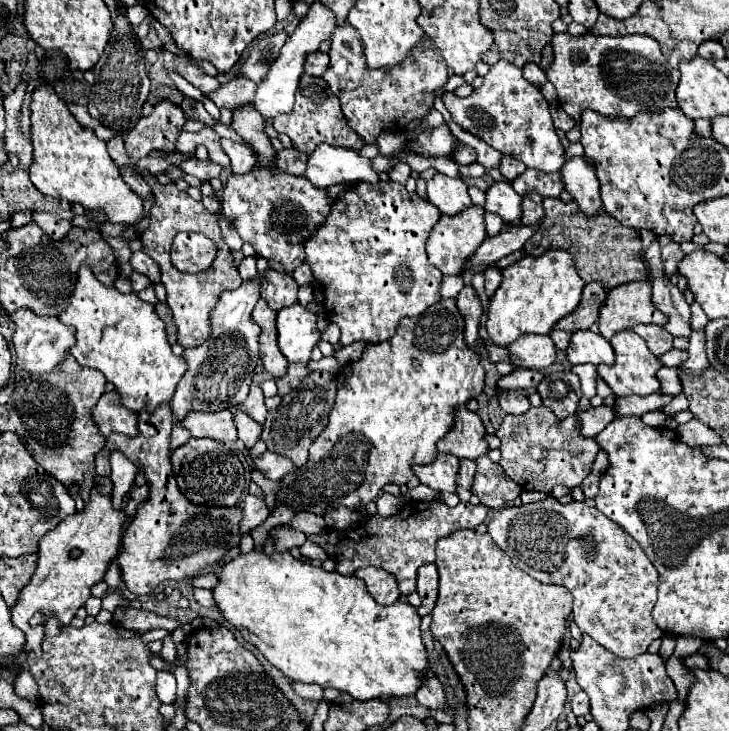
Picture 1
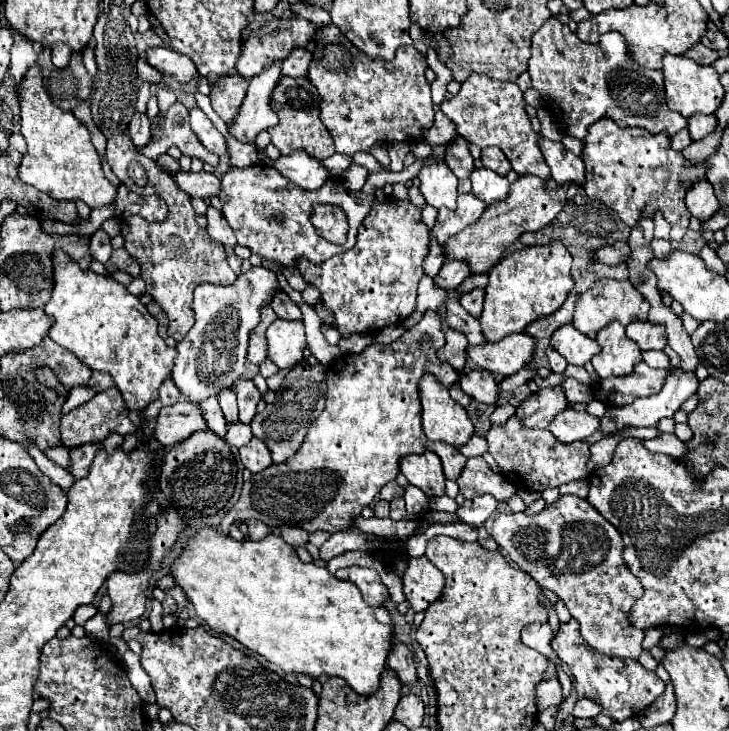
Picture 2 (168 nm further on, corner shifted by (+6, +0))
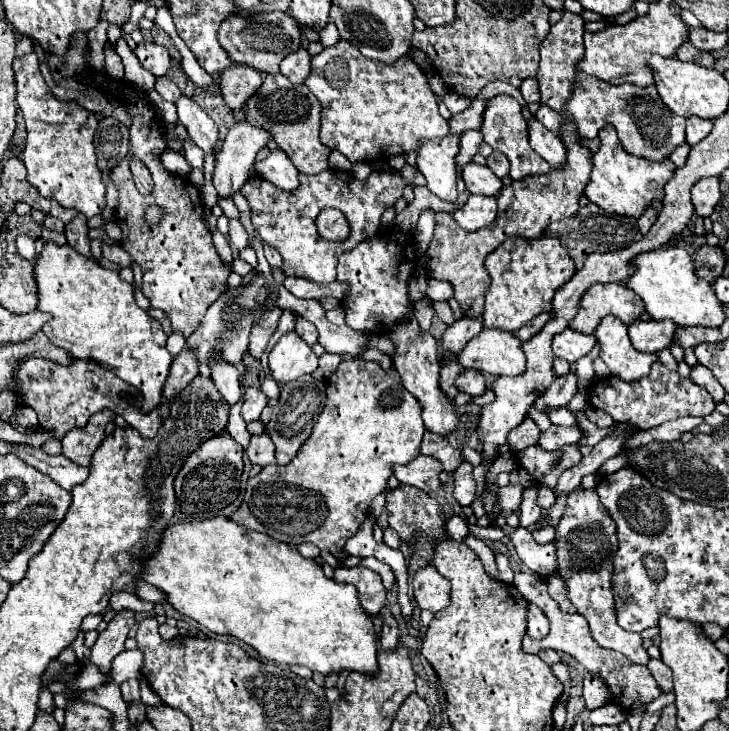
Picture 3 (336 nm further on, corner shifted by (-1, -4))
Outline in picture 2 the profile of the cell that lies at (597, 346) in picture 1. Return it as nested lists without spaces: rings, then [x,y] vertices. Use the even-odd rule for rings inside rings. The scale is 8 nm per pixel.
[[[571,324],[561,326],[551,336],[551,346],[567,360],[567,364],[575,364],[575,366],[587,364],[593,356],[597,356],[597,352],[601,352],[595,338],[577,332],[577,328],[573,328]]]

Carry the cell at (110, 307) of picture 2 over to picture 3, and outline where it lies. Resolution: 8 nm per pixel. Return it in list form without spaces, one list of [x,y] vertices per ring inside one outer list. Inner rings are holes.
[[[54,242],[44,244],[44,250],[34,264],[34,272],[36,272],[36,286],[38,286],[38,310],[52,314],[52,320],[48,320],[48,324],[44,324],[42,328],[48,340],[58,348],[70,352],[70,356],[74,356],[76,360],[98,362],[114,370],[116,376],[120,376],[122,380],[142,390],[144,394],[142,412],[152,412],[154,408],[158,408],[162,386],[172,364],[172,354],[166,350],[166,334],[162,330],[162,324],[150,318],[146,310],[136,306],[132,294],[134,286],[124,282],[118,276],[118,272],[102,268],[98,262],[78,254],[68,244],[58,246]]]

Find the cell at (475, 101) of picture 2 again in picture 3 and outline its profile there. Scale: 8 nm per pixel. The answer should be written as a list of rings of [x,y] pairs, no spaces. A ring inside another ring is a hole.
[[[498,94],[488,100],[488,108],[484,110],[484,122],[480,126],[480,132],[484,134],[484,142],[488,142],[494,150],[506,154],[506,158],[512,164],[510,168],[512,180],[522,180],[524,176],[530,176],[530,174],[546,174],[550,170],[550,164],[530,148],[526,118],[522,116],[520,104],[512,96]]]

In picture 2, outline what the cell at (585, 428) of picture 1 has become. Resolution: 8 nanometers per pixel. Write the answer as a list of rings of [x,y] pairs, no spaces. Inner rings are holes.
[[[567,408],[565,412],[557,414],[553,424],[549,426],[549,432],[553,432],[553,436],[557,436],[557,440],[561,442],[577,442],[595,434],[599,426],[601,420],[597,416]]]

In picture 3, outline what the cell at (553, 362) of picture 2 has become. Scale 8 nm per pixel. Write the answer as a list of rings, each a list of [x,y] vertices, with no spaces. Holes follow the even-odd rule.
[[[568,372],[566,376],[558,376],[554,380],[548,392],[544,392],[540,400],[536,400],[534,408],[538,408],[544,414],[550,414],[556,408],[562,408],[562,406],[566,408],[574,398],[574,394],[578,394],[578,376],[574,372]]]

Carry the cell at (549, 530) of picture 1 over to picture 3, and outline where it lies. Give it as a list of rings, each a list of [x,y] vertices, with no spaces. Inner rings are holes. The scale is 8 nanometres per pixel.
[[[574,490],[566,498],[566,510],[556,526],[556,548],[558,548],[558,576],[568,584],[568,598],[578,612],[588,620],[594,640],[602,648],[622,652],[634,664],[648,664],[648,654],[642,648],[640,634],[626,632],[618,626],[614,614],[614,594],[610,588],[612,560],[618,550],[616,524],[606,514],[608,510],[600,504],[594,490]]]

